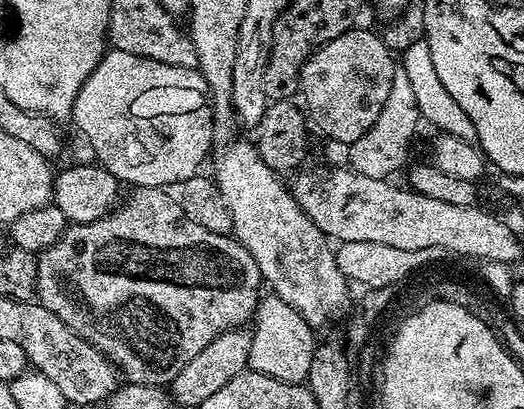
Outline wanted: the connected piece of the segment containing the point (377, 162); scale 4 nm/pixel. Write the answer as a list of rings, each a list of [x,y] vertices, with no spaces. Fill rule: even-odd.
[[[400,65],[394,66],[391,90],[387,93],[387,99],[379,117],[376,118],[375,125],[346,148],[350,170],[375,180],[389,179],[397,169],[406,166],[409,143],[420,121],[418,101],[412,90],[411,81],[408,80],[407,71]]]

